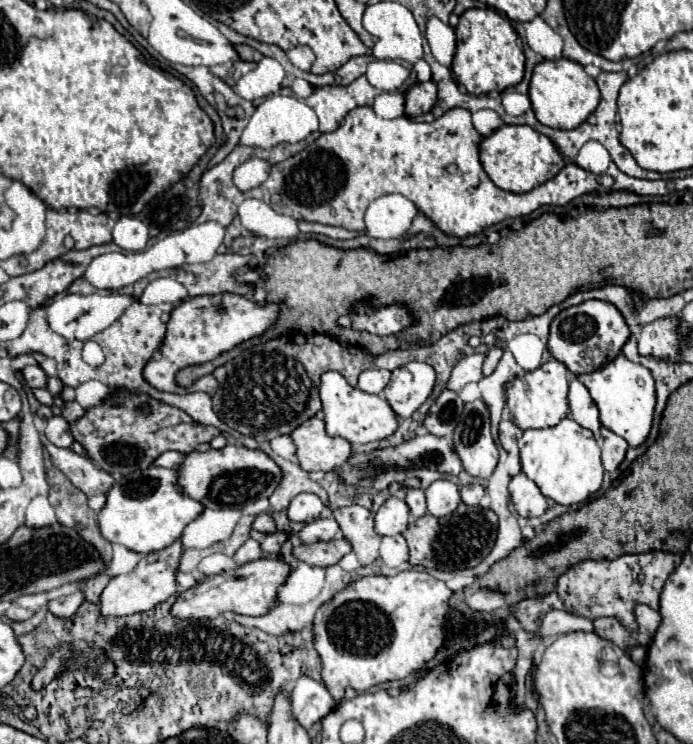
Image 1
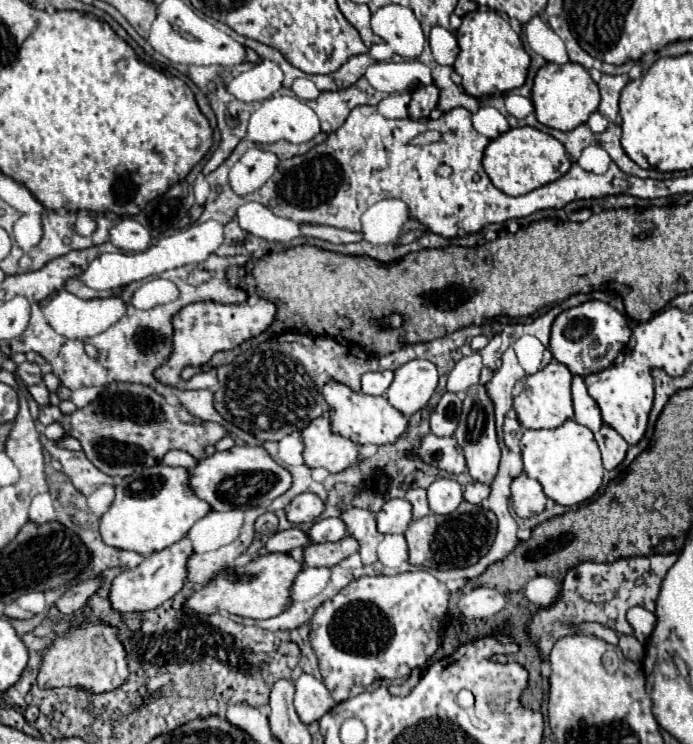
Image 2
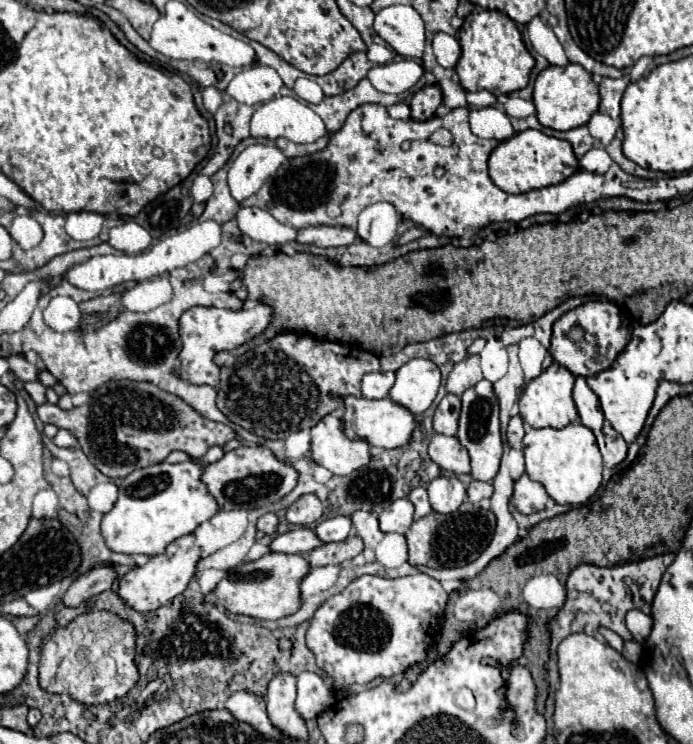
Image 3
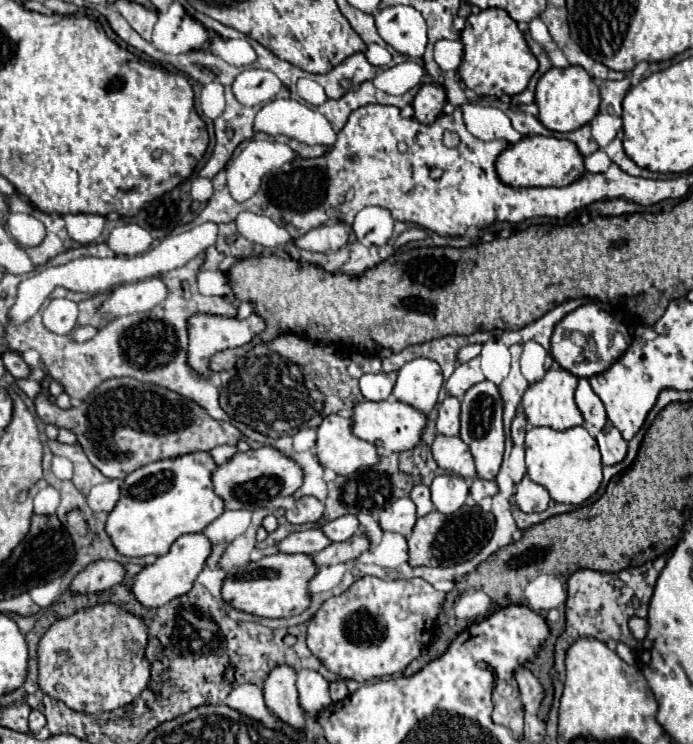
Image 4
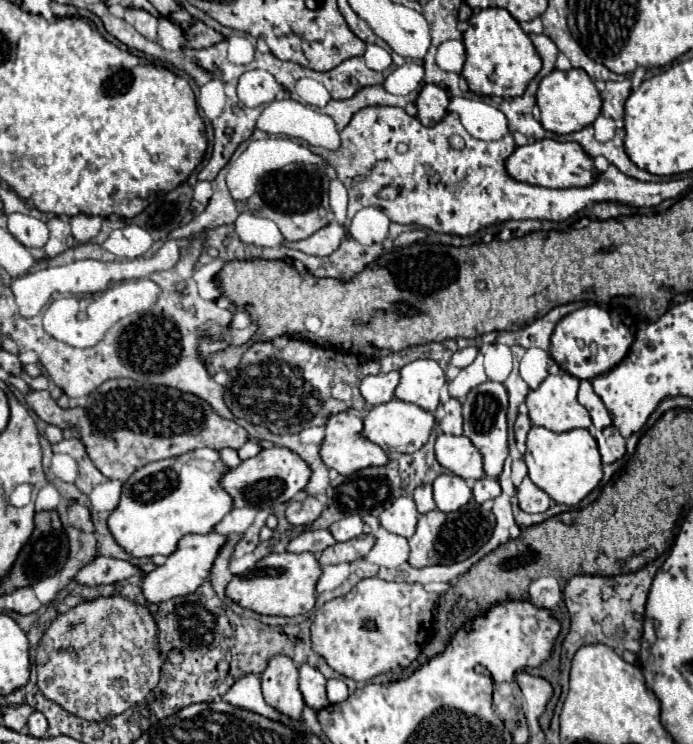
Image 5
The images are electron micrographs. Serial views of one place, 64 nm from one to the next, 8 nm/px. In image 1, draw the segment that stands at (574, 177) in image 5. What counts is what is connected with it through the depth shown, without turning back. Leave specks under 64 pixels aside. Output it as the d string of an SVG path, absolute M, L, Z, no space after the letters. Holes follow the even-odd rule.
M508 126L496 130L492 136L486 136L480 144L480 162L490 180L512 194L530 192L532 188L554 178L564 166L566 158L558 150L558 146L544 134L536 132L530 126Z

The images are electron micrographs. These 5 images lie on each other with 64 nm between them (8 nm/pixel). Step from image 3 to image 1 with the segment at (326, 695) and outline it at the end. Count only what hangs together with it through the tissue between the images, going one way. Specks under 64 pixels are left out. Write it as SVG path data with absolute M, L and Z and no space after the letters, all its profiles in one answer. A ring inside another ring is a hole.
M302 676L292 686L290 704L292 704L292 714L304 728L310 728L314 722L322 720L336 706L326 686L308 676Z

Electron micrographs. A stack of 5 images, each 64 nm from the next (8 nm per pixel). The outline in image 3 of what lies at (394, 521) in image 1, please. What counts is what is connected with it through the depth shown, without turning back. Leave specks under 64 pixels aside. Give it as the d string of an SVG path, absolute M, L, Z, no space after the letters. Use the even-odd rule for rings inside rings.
M408 498L394 500L380 514L380 530L382 532L398 532L406 534L414 522L414 504Z

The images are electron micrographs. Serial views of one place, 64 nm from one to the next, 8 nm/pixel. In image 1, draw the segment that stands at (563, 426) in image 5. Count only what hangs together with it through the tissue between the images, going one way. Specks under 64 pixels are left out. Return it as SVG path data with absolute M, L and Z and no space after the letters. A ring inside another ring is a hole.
M550 358L546 364L542 364L540 368L526 372L520 378L514 378L510 382L510 386L506 388L508 394L508 408L514 414L514 422L522 428L552 428L556 426L560 420L568 418L570 414L570 406L568 406L568 368Z

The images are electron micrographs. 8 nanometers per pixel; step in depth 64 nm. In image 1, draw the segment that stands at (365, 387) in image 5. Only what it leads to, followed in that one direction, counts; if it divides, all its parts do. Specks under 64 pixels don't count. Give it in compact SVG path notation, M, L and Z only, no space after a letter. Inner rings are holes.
M378 368L364 370L360 374L358 388L362 392L368 392L368 394L382 394L386 384L390 382L390 376L392 376L392 372L388 372L388 370L378 370Z

